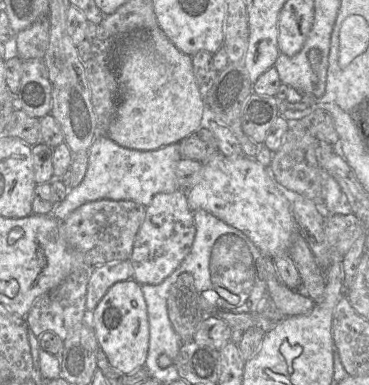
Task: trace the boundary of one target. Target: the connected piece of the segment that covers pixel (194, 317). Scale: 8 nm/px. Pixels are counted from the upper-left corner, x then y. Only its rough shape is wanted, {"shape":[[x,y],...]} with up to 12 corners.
{"shape":[[185,272],[172,284],[168,317],[182,342],[204,320],[194,278]]}

